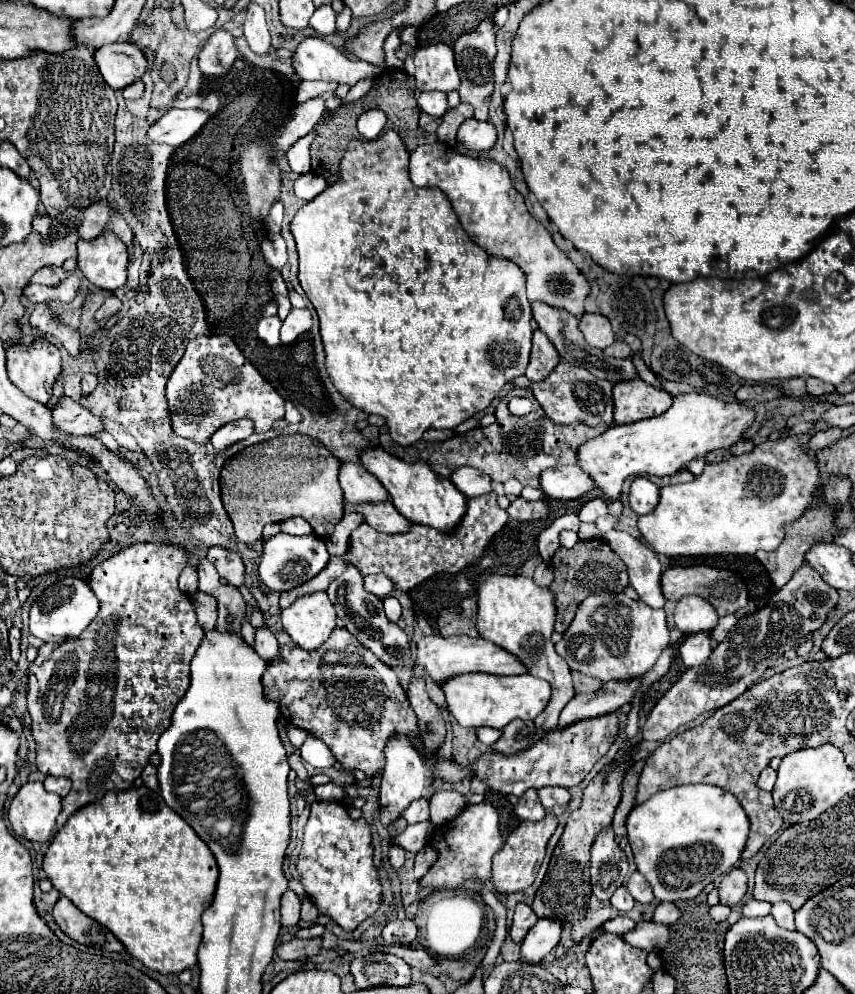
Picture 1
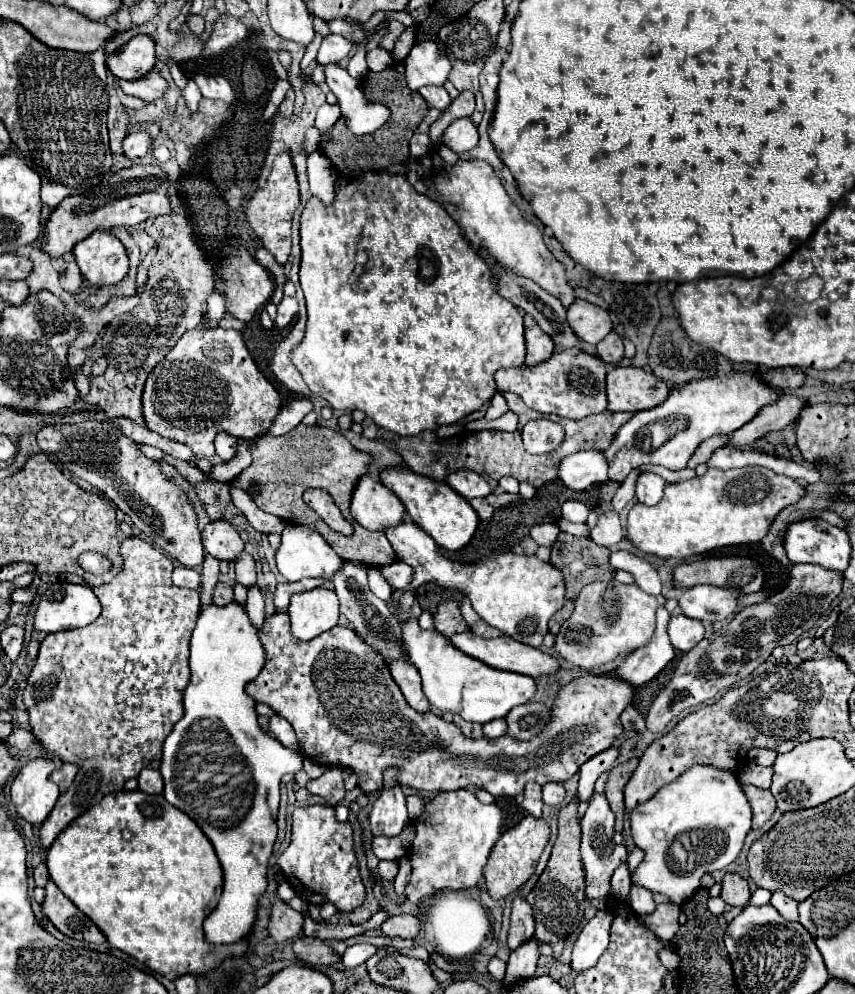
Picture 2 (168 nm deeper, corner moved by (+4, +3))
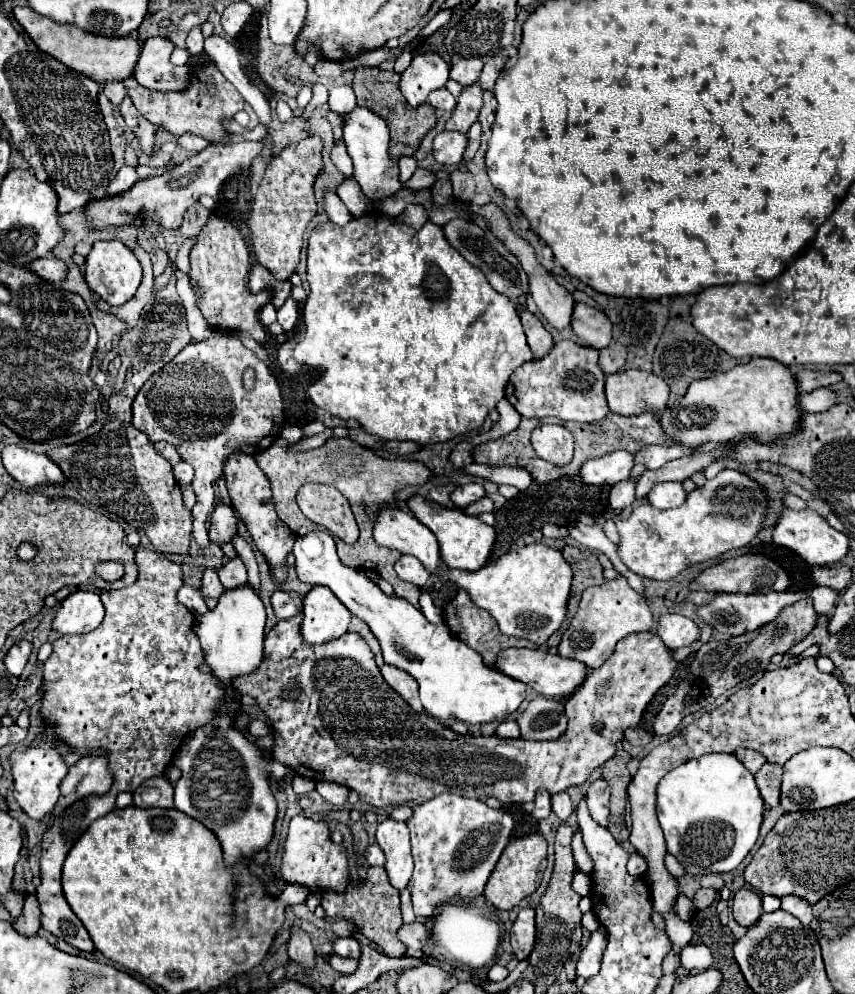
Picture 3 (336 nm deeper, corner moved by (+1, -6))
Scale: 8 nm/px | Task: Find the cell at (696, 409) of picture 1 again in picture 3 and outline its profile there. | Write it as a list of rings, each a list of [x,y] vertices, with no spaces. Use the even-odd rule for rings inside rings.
[[[752,359],[724,375],[700,379],[688,387],[688,393],[678,403],[660,413],[660,425],[672,443],[644,445],[634,453],[634,463],[644,465],[646,469],[658,469],[672,459],[692,455],[706,443],[722,443],[746,433],[752,433],[758,441],[766,443],[776,441],[784,433],[796,433],[800,427],[796,395],[792,371],[774,359]]]

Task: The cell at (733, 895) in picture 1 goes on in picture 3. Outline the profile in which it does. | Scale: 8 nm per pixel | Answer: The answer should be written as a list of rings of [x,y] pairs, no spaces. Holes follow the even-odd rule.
[[[742,887],[740,891],[734,893],[732,911],[734,911],[734,919],[738,921],[738,925],[742,925],[742,927],[754,925],[758,921],[758,917],[762,915],[760,895],[750,887]]]

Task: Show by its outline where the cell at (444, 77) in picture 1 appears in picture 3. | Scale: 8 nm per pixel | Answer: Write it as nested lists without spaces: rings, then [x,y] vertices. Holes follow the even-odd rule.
[[[436,53],[416,55],[410,67],[402,73],[400,91],[406,101],[416,107],[426,103],[428,95],[436,89],[442,89],[448,81],[450,65]]]

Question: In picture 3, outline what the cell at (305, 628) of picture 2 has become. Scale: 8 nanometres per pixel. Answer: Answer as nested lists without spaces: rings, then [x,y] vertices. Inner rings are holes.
[[[312,587],[304,597],[304,619],[300,633],[306,643],[318,645],[346,633],[350,611],[328,591],[328,587]]]

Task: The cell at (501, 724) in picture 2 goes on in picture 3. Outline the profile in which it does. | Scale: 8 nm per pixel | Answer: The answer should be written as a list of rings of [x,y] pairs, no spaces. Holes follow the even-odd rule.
[[[508,719],[508,721],[504,721],[504,723],[500,723],[498,725],[498,729],[496,729],[496,735],[498,737],[520,737],[520,729],[518,729],[518,723],[514,721],[514,719]]]

